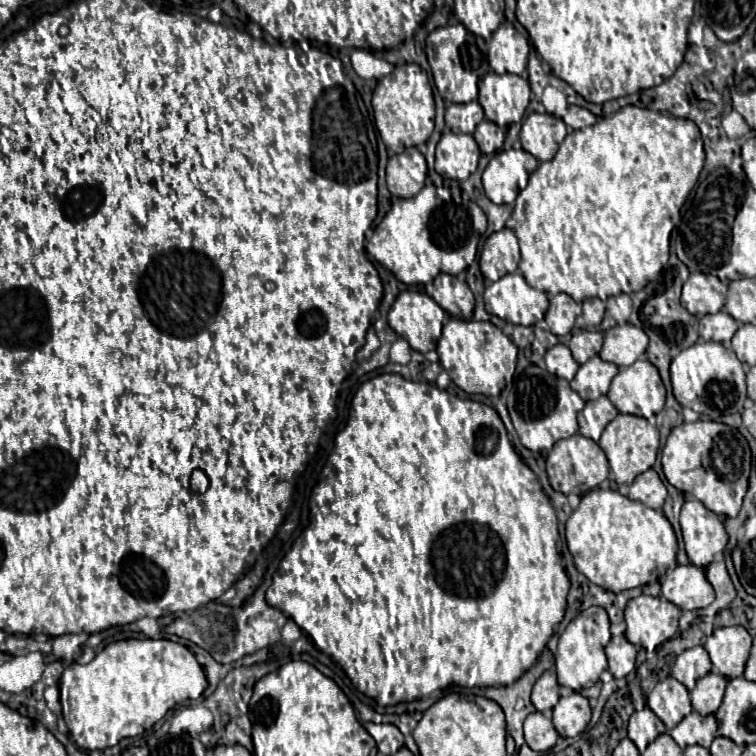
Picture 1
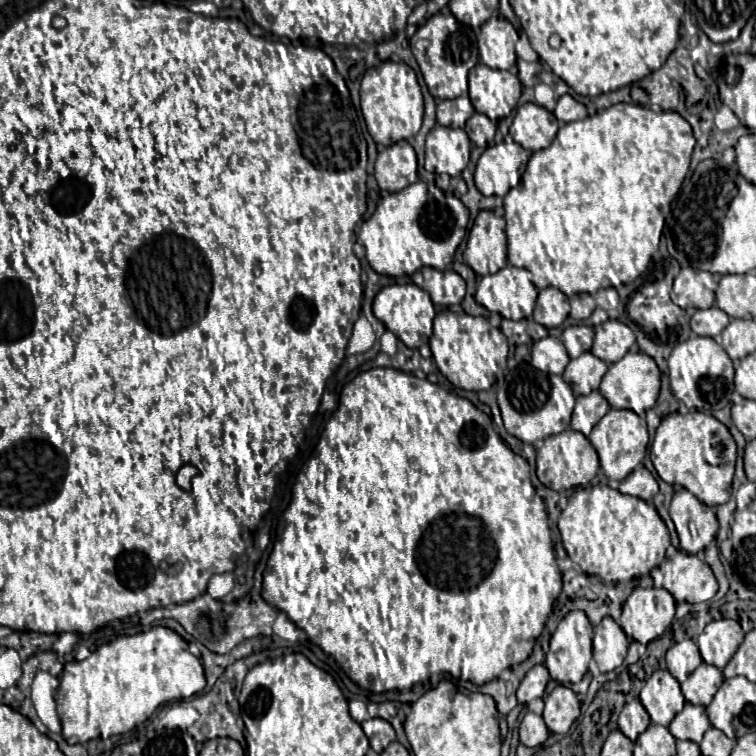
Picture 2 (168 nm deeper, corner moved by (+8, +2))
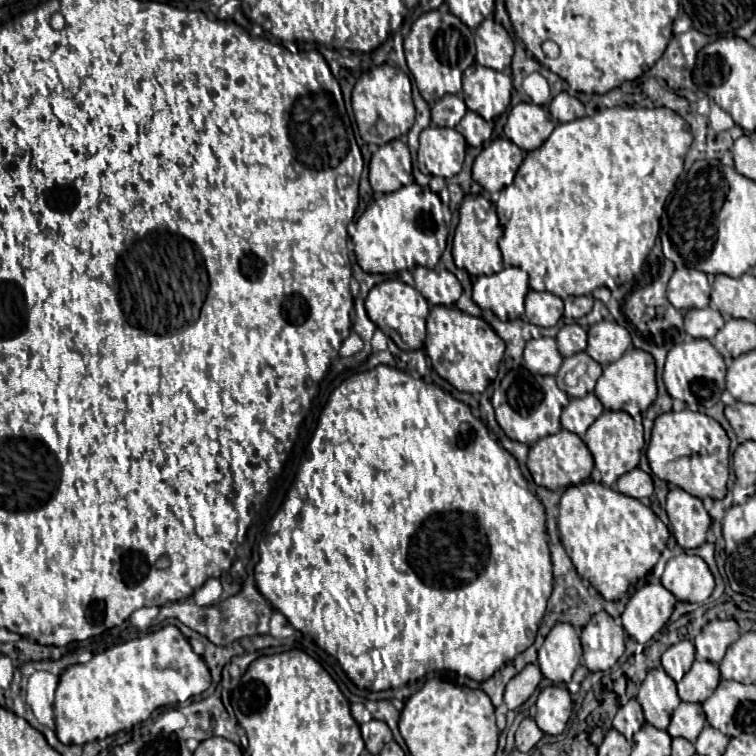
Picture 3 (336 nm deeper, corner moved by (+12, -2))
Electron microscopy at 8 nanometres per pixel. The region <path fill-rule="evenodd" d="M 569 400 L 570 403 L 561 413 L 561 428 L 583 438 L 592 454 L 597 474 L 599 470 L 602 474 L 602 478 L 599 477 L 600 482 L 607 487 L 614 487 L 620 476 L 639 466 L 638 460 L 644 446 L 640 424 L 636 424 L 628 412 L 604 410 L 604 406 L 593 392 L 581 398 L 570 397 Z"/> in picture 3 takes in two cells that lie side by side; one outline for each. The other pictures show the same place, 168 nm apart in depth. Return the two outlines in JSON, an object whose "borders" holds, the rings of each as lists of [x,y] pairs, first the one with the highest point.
{"borders":[[[[593,392],[581,398],[570,397],[561,413],[561,428],[583,438],[590,425],[604,412],[604,406]]],[[[604,410],[590,425],[583,442],[592,454],[597,474],[599,470],[602,474],[602,478],[599,477],[600,482],[607,487],[614,487],[620,476],[639,466],[638,460],[641,458],[640,454],[644,446],[640,424],[636,424],[628,412],[612,412],[612,410]]]]}

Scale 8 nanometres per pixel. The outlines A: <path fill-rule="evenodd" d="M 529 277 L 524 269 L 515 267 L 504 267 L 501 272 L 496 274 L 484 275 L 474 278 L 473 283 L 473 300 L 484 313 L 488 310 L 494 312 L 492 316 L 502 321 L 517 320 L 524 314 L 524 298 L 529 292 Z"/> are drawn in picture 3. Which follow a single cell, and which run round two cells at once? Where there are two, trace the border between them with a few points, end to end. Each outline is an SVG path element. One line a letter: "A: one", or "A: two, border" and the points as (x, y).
A: one

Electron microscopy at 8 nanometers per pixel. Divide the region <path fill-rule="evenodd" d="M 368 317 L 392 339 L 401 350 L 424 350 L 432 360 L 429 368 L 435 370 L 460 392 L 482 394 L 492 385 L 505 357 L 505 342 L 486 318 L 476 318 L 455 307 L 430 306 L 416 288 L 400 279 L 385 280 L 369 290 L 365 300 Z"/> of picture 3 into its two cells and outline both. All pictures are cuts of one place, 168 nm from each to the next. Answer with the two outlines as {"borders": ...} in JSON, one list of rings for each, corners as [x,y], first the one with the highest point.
{"borders":[[[[400,279],[385,280],[369,290],[365,309],[377,329],[387,334],[398,348],[401,350],[423,349],[427,337],[426,319],[430,305],[415,287],[405,284]]],[[[430,306],[426,319],[427,337],[423,346],[424,356],[432,360],[429,368],[435,370],[460,392],[482,394],[492,385],[505,357],[505,342],[486,318],[476,318],[455,307]]]]}

